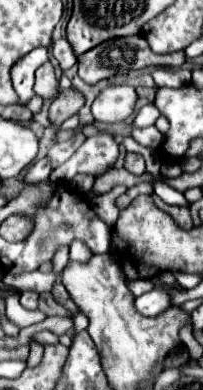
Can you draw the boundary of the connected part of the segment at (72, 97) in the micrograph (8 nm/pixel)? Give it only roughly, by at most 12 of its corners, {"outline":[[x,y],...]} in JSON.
{"outline":[[65,89],[49,107],[51,125],[61,125],[83,107],[83,95]]}

